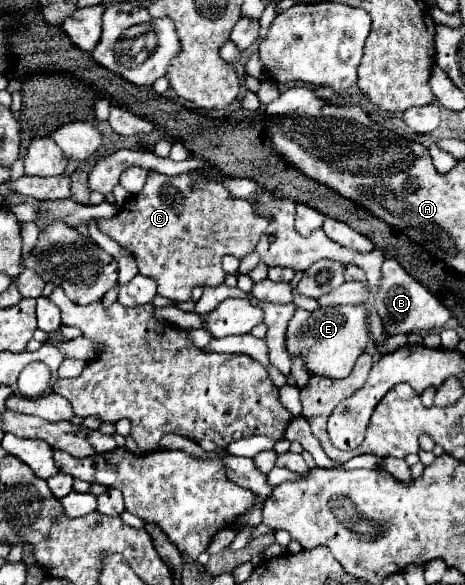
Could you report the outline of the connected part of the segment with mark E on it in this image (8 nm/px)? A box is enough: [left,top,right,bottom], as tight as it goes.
[286,305,368,379]

